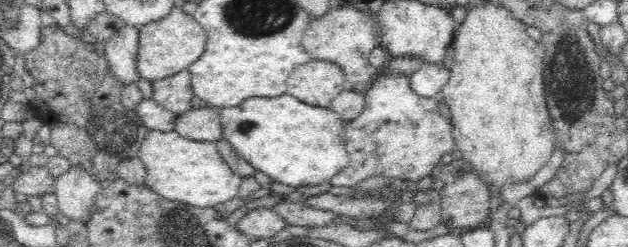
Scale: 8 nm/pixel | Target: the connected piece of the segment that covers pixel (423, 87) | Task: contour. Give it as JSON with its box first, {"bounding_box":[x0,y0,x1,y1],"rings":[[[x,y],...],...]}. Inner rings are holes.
{"bounding_box":[409,63,451,98],"rings":[[[423,63],[423,66],[410,77],[409,82],[417,96],[435,98],[438,92],[442,92],[449,77],[451,77],[451,70],[447,70],[442,63]]]}

